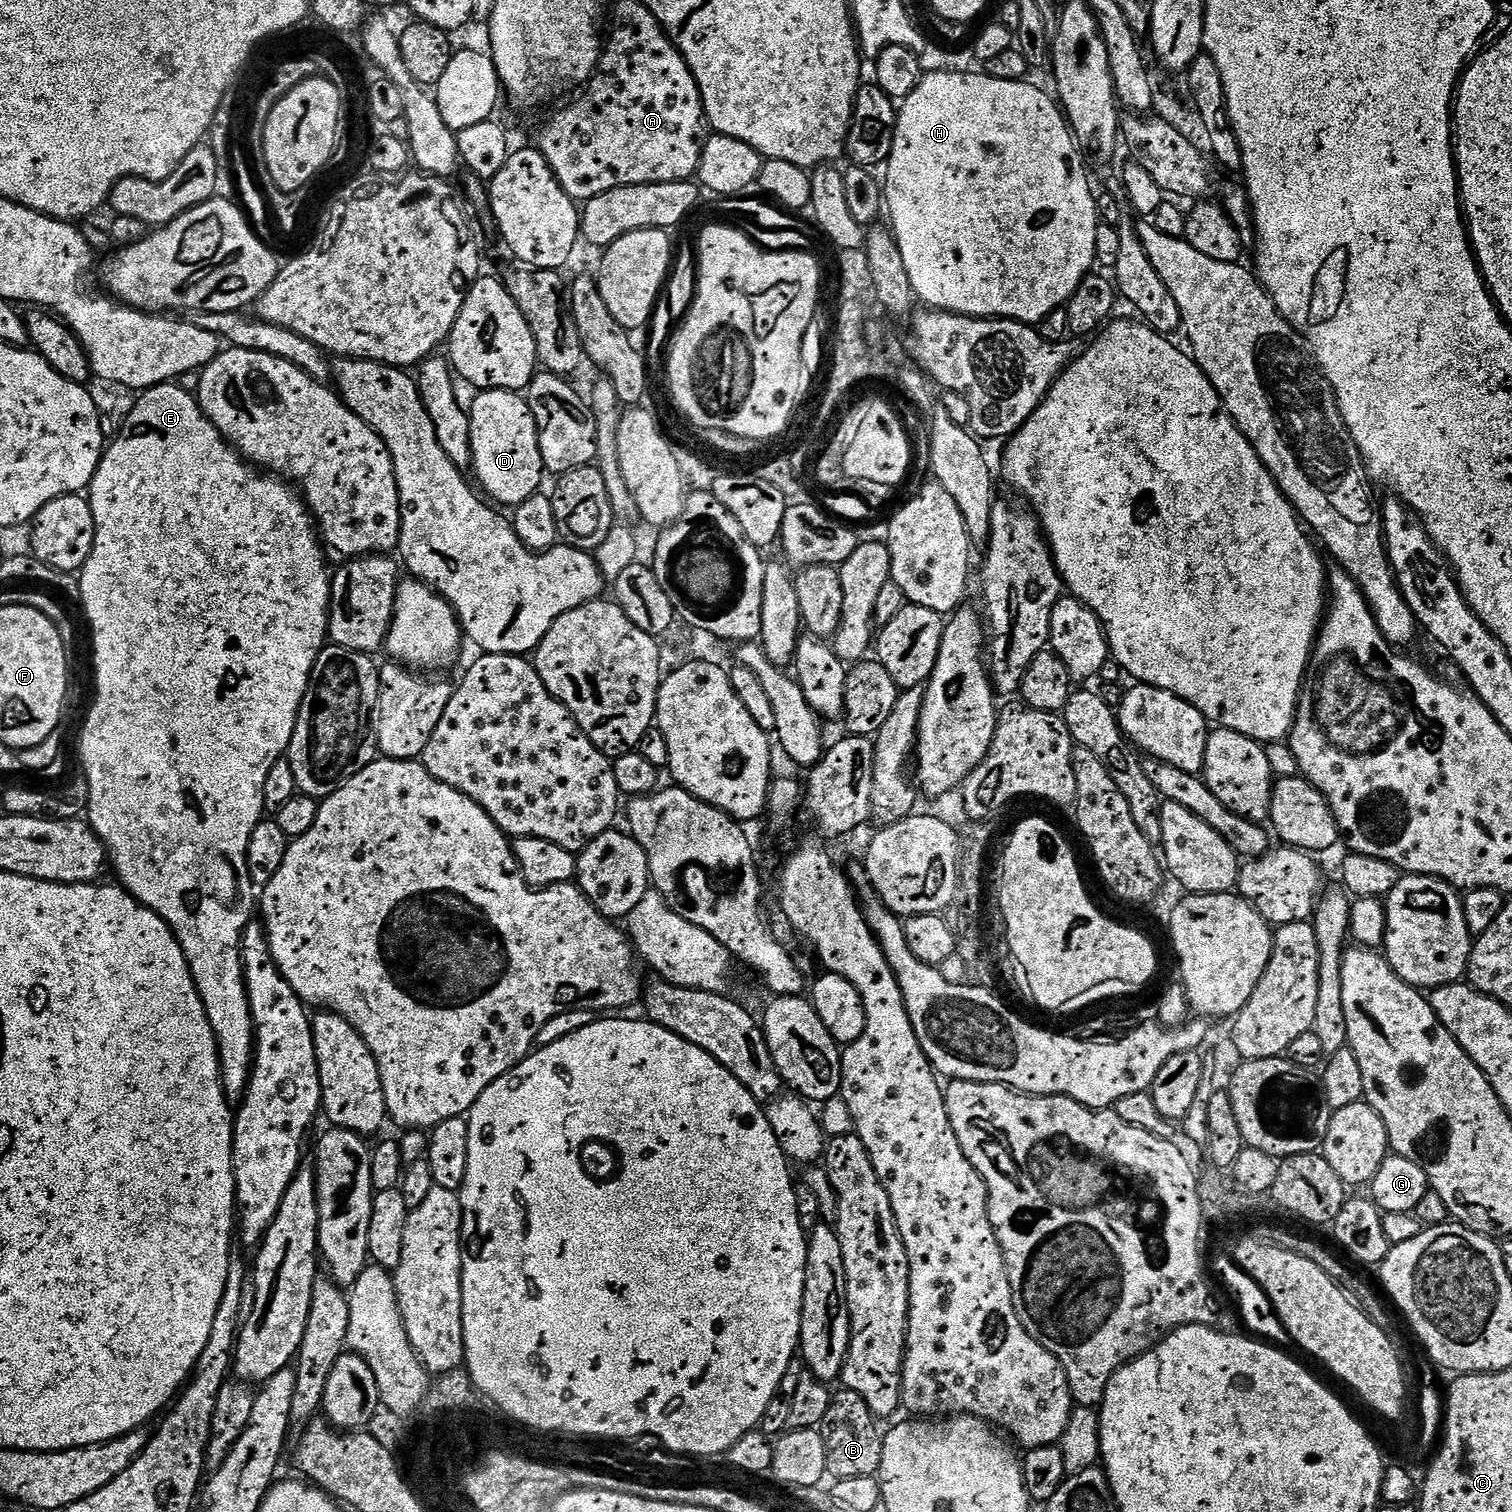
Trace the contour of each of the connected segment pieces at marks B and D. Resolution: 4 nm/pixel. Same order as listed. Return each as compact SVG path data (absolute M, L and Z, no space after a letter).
M840 1390L833 1395L830 1410L826 1410L824 1423L818 1431L826 1442L827 1475L836 1480L876 1476L882 1466L884 1438L881 1429L876 1429L877 1417L873 1416L866 1402L858 1394Z
M486 388L475 395L468 412L471 471L476 472L480 479L479 487L484 487L497 505L515 506L526 502L526 498L541 491L540 483L546 479L542 450L538 444L538 426L528 401L520 392L508 392L505 388Z

